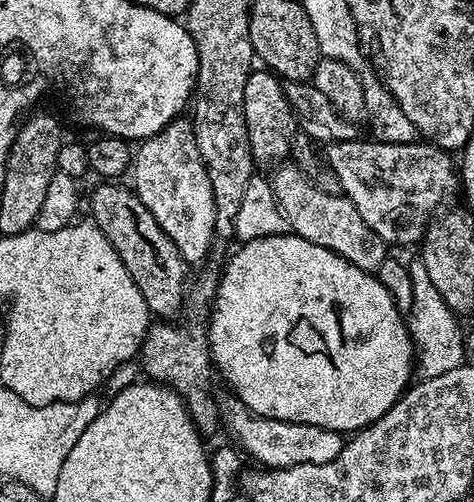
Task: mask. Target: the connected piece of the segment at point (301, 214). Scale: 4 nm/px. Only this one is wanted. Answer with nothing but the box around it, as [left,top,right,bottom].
[270,164,386,271]

